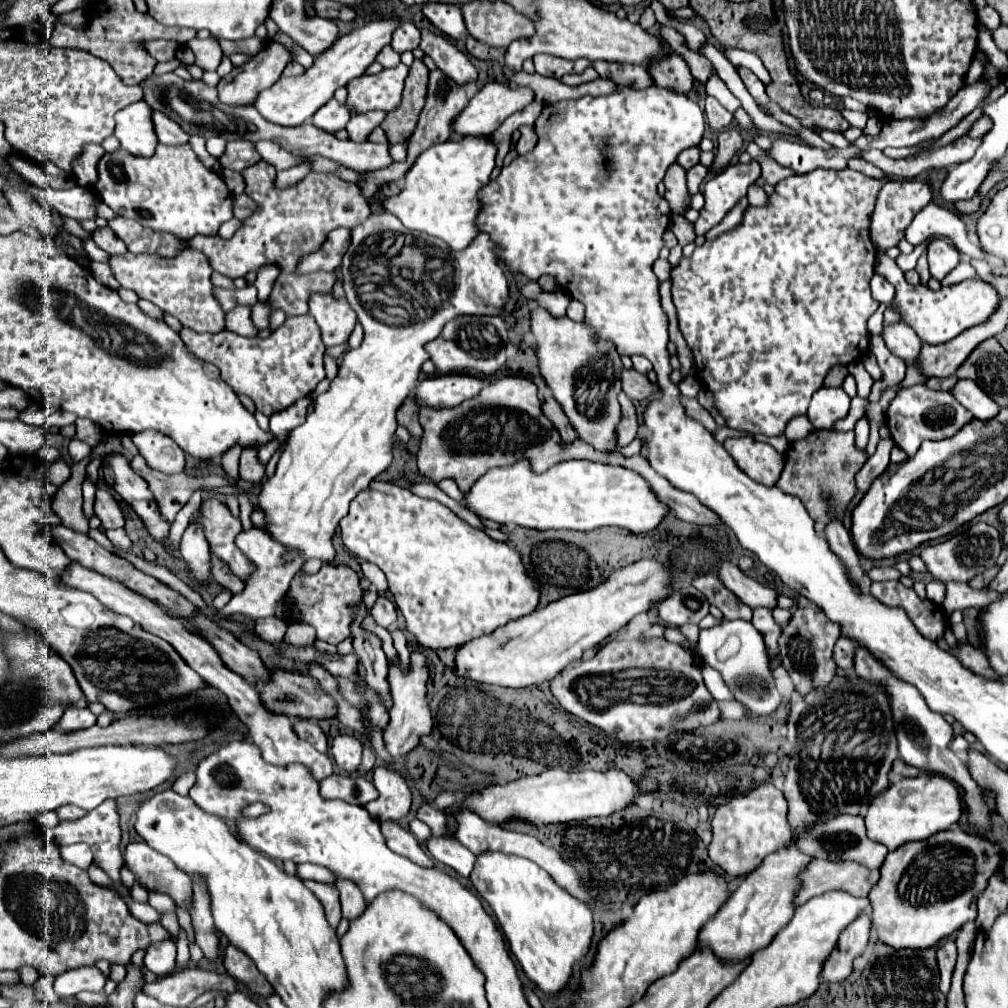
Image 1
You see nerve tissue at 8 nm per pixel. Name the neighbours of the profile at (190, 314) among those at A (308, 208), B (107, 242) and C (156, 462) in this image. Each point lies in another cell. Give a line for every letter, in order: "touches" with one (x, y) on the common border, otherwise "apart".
A: touches (204, 255)
B: touches (119, 254)
C: apart

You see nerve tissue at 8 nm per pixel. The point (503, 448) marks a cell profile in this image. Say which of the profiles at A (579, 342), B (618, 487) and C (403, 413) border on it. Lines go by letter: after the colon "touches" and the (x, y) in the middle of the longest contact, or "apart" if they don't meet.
A: touches (594, 448)
B: touches (578, 458)
C: touches (419, 423)

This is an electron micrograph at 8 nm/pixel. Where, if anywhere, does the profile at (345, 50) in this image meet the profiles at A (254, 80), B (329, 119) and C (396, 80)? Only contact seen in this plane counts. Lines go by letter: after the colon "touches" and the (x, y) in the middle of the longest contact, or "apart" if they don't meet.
A: touches (266, 88)
B: touches (320, 107)
C: touches (354, 78)

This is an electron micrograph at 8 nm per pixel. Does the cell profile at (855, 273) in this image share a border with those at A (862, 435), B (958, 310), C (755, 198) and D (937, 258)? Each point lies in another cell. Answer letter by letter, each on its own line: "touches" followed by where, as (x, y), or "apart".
A: apart
B: touches (875, 263)
C: touches (760, 204)
D: apart

